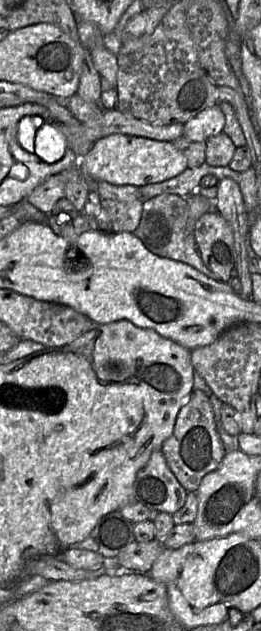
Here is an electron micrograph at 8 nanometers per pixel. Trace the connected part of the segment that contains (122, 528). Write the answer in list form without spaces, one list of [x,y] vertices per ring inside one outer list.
[[[115,511],[103,516],[84,540],[70,548],[90,550],[104,558],[113,558],[134,542],[134,524]]]

